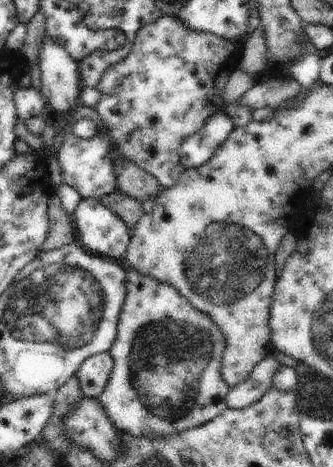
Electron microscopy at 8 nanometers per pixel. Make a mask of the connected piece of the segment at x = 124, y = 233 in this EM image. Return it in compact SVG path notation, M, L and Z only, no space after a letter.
M84 198L73 212L77 242L90 253L112 261L125 260L132 238L125 222L96 198Z

